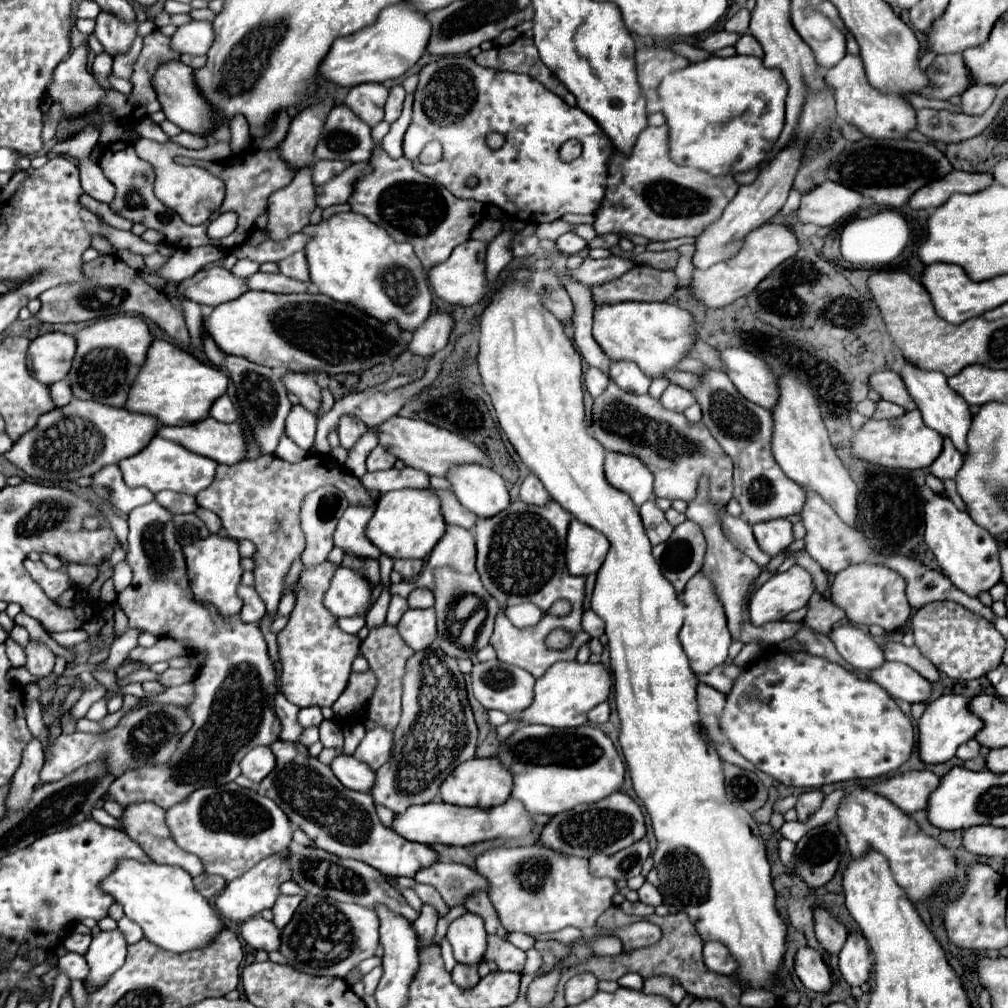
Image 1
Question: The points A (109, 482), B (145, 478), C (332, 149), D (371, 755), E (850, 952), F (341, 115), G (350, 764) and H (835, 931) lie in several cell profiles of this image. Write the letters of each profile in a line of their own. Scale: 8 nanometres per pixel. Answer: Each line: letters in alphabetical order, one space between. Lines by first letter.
A
B
C F
D
E
G
H

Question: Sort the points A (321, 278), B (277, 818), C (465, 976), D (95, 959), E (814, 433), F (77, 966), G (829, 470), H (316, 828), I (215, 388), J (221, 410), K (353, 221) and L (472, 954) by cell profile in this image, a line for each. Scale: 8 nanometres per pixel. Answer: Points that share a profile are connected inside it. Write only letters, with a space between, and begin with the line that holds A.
A K
B
C
D
E G
F
H
I
J
L

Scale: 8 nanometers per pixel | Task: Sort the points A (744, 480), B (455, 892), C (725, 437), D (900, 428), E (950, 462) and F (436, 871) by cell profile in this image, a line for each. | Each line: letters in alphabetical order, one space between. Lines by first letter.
A C
B F
D
E

